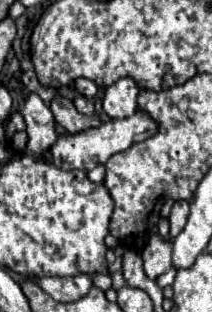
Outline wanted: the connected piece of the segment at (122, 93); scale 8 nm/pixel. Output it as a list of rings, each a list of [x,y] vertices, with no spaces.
[[[124,77],[106,89],[106,95],[102,99],[104,113],[112,119],[126,119],[136,113],[136,97],[136,83],[130,77]]]

